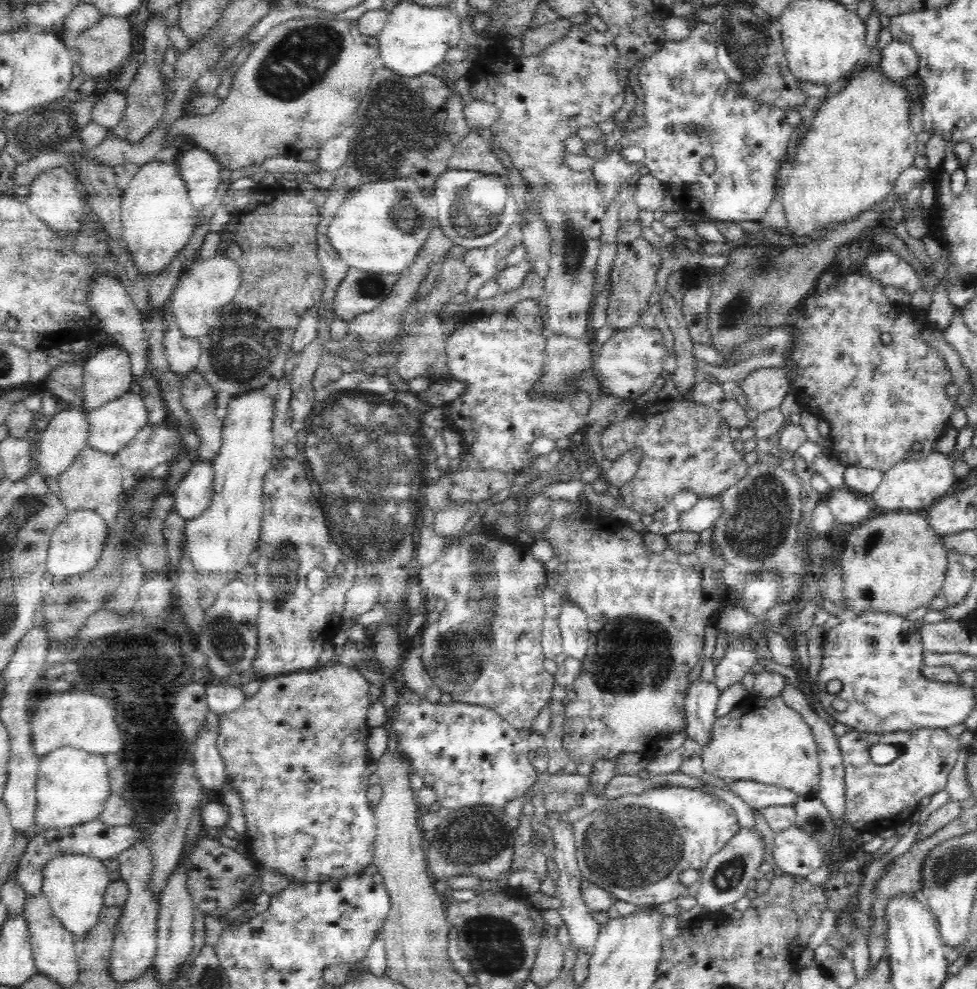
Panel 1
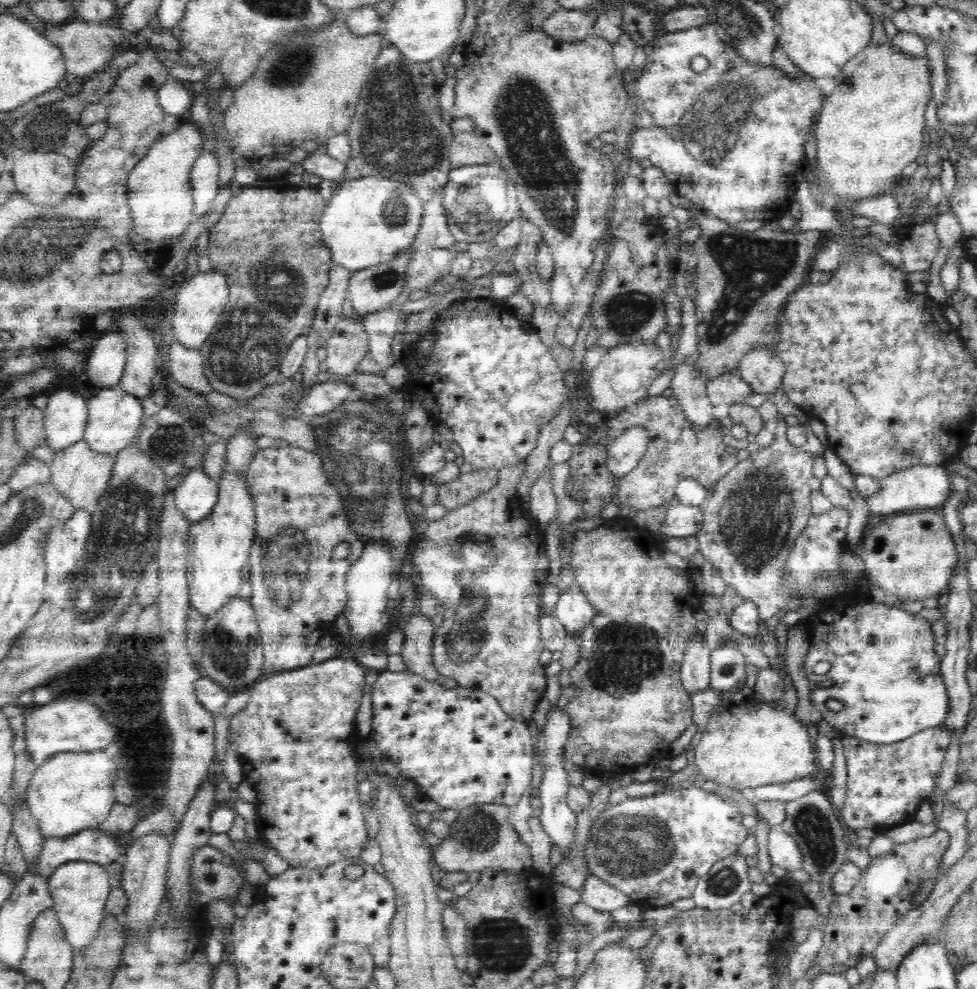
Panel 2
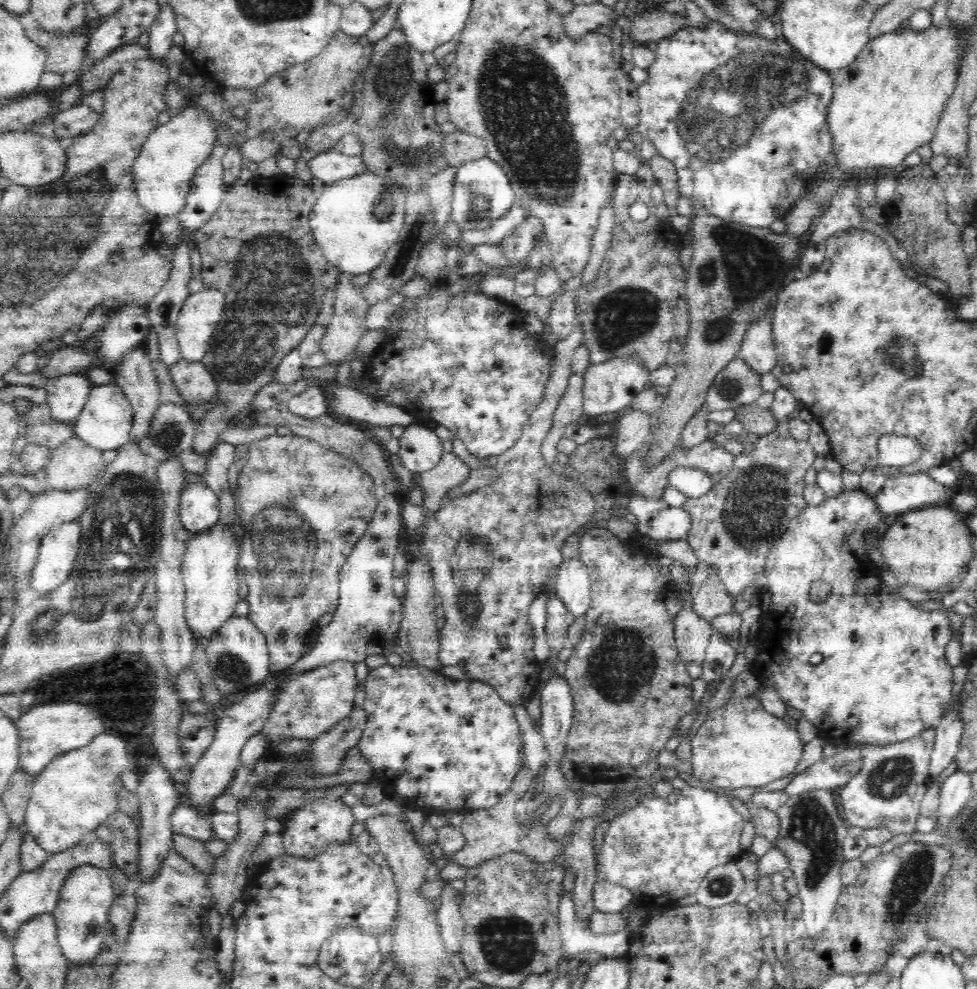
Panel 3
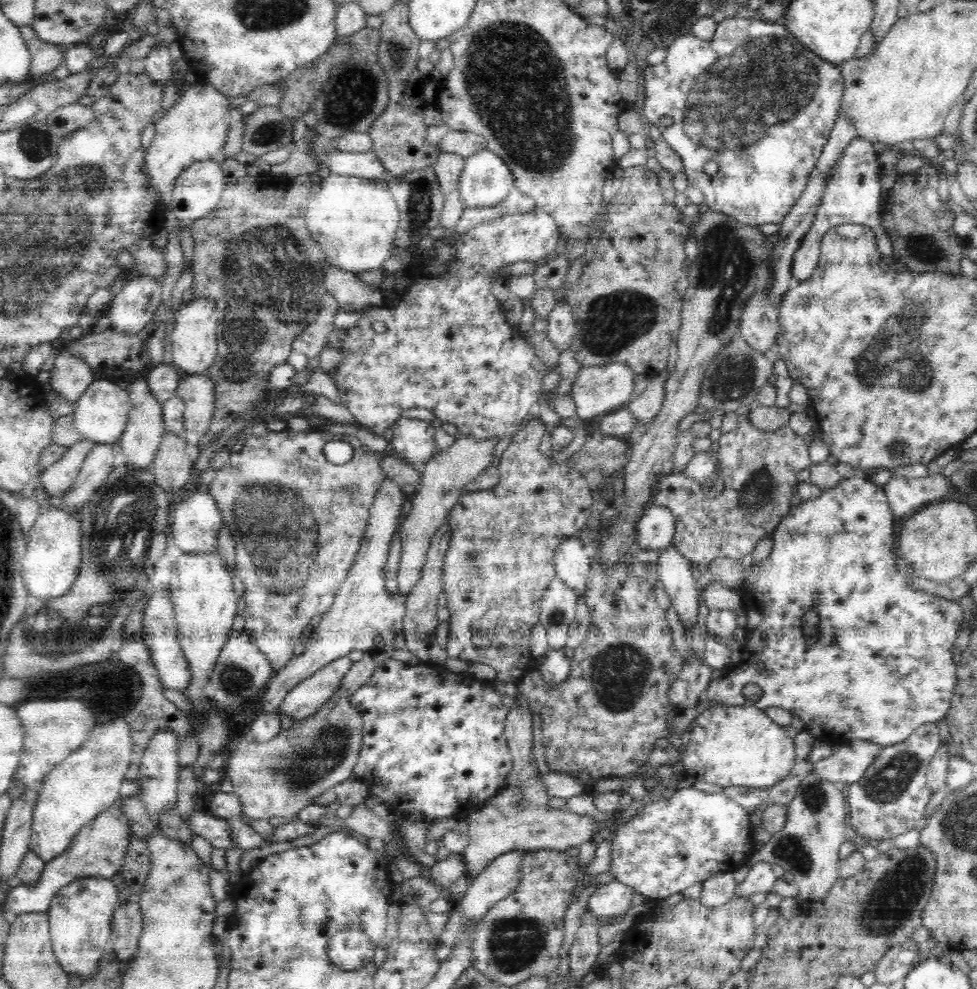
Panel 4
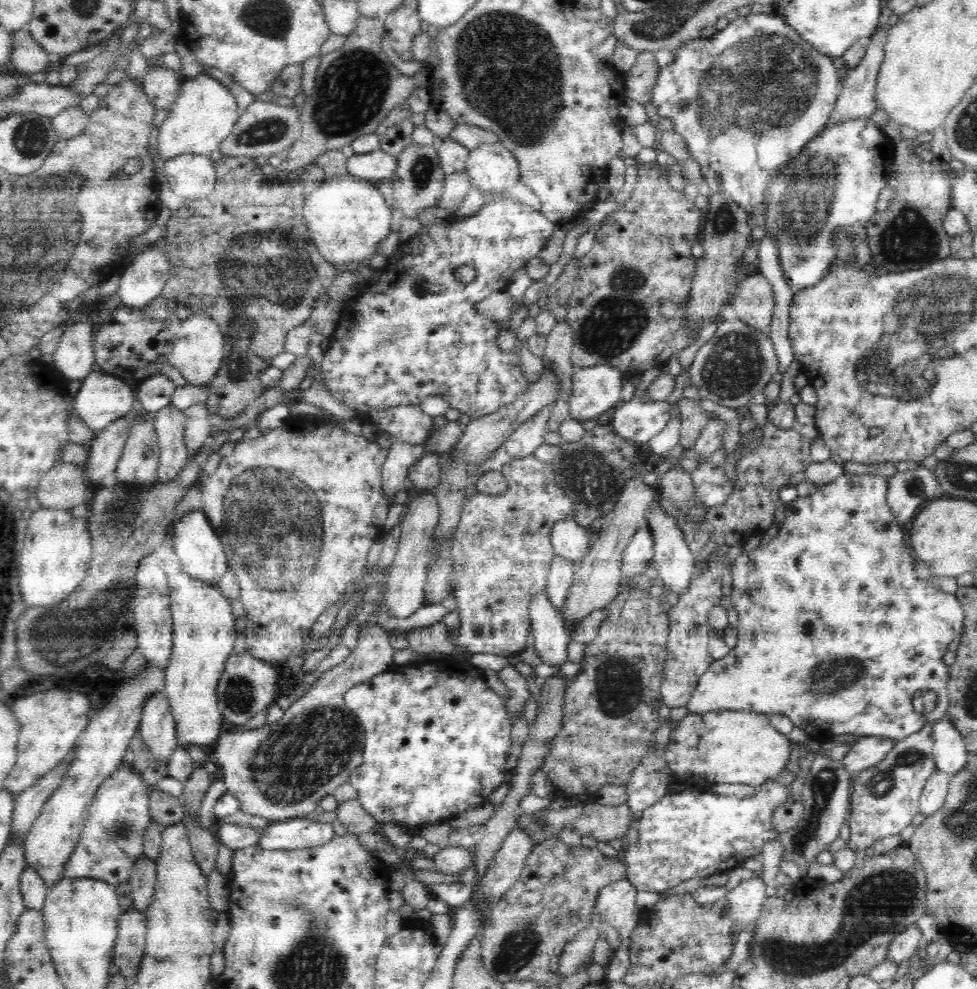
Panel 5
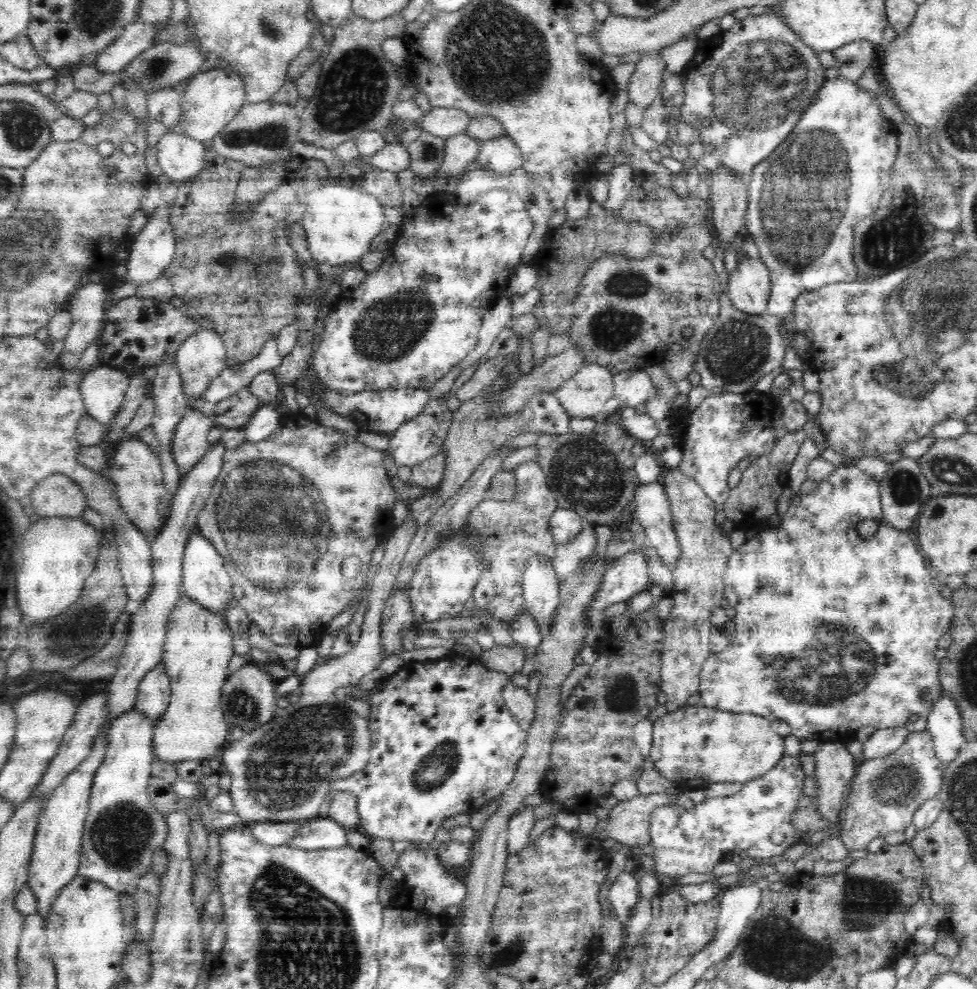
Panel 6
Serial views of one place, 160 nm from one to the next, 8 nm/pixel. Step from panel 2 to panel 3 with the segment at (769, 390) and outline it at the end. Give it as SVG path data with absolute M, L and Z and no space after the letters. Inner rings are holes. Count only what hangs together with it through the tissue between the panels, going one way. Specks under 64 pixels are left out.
M769 310L749 327L737 354L756 374L768 374L777 364L772 315Z

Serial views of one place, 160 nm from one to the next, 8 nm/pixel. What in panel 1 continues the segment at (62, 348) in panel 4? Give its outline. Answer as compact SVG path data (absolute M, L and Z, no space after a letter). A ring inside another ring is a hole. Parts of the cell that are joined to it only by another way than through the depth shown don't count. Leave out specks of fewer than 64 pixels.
M62 405L50 417L45 430L42 431L39 441L38 456L36 458L39 464L39 470L43 478L58 478L62 472L66 472L74 458L88 446L88 431L90 423L87 421L87 413L80 407L67 407Z

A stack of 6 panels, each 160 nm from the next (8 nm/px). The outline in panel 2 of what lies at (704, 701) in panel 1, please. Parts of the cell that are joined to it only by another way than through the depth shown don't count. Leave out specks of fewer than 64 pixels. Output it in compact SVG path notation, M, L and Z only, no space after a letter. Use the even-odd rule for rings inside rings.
M698 632L690 638L690 642L686 646L680 674L682 686L685 686L690 697L700 690L704 695L708 690L712 690L710 688L711 652L707 649L704 638L698 635Z

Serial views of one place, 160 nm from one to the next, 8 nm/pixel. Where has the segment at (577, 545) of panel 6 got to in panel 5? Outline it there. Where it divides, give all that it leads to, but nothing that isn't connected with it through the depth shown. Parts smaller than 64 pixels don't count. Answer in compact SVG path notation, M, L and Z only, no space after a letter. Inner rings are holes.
M555 556L552 559L547 585L544 588L548 600L551 600L551 603L562 619L564 619L562 608L566 604L570 586L574 582L576 565L571 560L562 558L561 556Z

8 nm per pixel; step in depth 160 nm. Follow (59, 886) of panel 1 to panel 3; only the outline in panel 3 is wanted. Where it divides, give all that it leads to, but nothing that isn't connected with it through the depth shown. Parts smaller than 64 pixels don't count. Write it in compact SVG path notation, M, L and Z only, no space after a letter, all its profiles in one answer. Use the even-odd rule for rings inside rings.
M78 866L72 869L59 892L58 904L52 914L57 928L57 941L64 957L71 963L83 963L97 956L112 923L108 911L117 897L106 869Z

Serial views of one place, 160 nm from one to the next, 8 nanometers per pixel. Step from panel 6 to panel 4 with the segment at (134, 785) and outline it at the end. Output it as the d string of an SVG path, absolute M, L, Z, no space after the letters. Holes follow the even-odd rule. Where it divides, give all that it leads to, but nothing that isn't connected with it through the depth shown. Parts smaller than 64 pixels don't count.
M120 799L114 802L114 806L110 806L106 812L98 814L93 821L84 825L63 854L46 863L38 881L30 884L20 882L18 886L12 887L6 893L3 910L10 919L20 914L46 913L54 894L73 880L82 877L110 879L114 874L118 874L126 858L125 850L129 836L132 835L128 819L123 815L119 801Z

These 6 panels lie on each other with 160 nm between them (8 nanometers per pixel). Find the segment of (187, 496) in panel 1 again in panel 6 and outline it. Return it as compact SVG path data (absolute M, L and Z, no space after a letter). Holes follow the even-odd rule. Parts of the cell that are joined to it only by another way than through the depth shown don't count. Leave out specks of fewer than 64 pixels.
M198 529L194 531L184 547L182 561L183 596L200 603L204 608L214 612L225 614L225 610L233 597L233 578L224 564L222 556L216 546L212 544Z

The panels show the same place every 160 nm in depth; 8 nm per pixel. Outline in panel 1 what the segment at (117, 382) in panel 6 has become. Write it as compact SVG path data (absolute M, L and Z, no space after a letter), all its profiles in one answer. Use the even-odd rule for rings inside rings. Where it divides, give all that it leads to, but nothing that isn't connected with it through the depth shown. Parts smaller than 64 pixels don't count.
M128 392L120 398L106 402L104 406L87 413L87 421L90 423L88 431L88 446L96 450L114 455L122 450L144 428L148 422L147 408L139 394Z

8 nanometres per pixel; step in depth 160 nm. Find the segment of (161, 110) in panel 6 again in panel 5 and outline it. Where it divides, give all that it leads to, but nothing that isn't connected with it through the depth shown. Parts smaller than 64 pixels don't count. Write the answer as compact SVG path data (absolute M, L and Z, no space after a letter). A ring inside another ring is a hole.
M156 63L149 65L142 88L156 110L169 110L174 106L181 88L180 79L181 75L176 74L174 69Z

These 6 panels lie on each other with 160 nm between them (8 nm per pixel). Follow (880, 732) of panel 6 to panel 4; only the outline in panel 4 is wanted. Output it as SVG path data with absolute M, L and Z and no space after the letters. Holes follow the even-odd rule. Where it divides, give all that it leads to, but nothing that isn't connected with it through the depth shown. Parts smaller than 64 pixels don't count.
M852 740L841 745L828 758L814 764L814 775L828 782L858 783L880 754L882 746L866 740Z

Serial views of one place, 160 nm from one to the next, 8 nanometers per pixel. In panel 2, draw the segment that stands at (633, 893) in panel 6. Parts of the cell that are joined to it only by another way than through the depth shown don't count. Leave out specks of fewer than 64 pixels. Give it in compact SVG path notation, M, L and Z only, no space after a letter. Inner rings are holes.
M596 876L584 881L579 894L583 903L599 911L612 912L631 903L628 895Z

